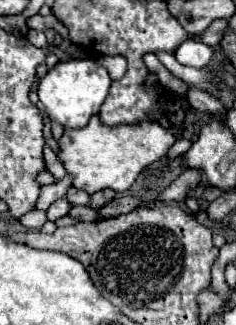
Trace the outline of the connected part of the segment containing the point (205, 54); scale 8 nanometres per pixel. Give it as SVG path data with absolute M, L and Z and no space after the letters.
M186 40L178 50L176 50L176 60L184 66L194 66L194 68L204 68L210 64L214 56L214 48L206 46L204 42L198 40Z

